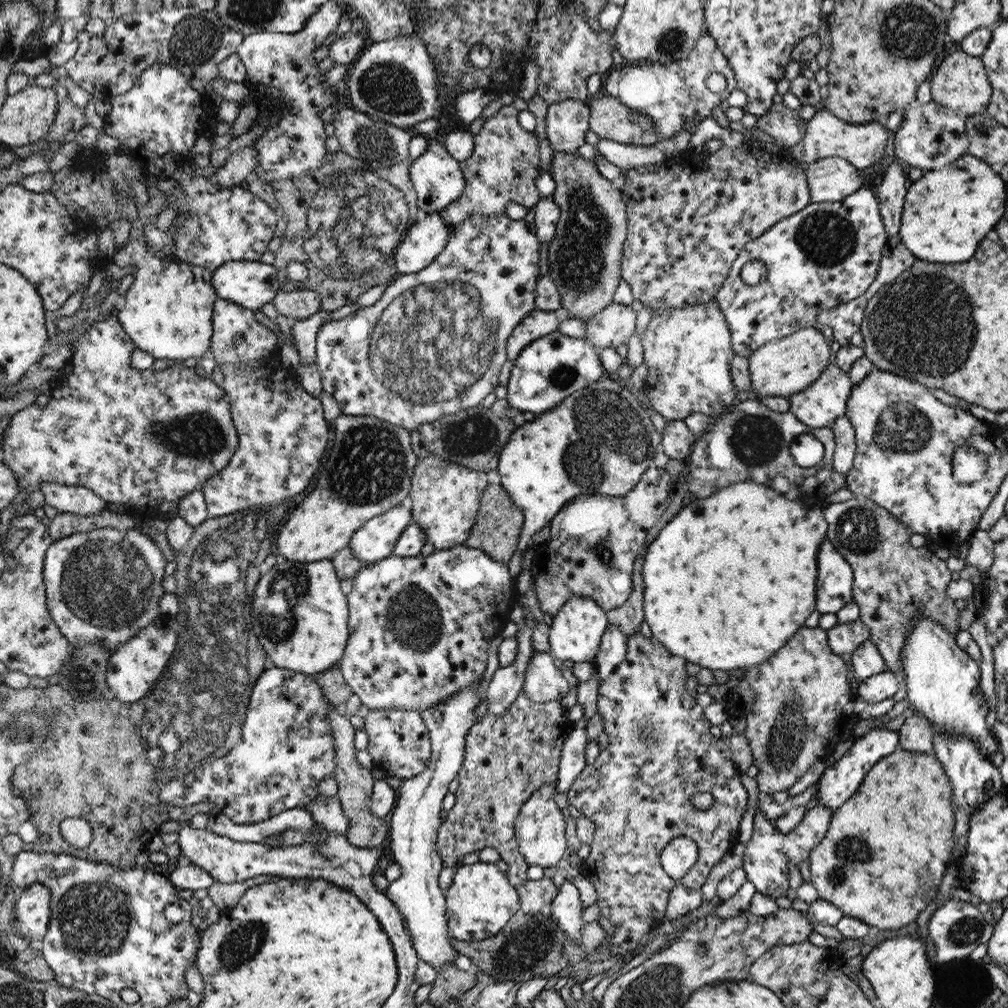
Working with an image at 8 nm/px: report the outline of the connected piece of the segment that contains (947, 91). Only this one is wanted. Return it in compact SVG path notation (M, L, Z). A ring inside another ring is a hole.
M962 50L946 56L940 66L931 74L928 81L930 83L932 101L955 110L963 117L985 112L992 94L992 87L990 86L984 64L982 64L982 59L970 56Z

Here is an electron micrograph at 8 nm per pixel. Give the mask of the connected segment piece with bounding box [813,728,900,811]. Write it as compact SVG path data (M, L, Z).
M873 728L870 731L866 730L866 735L856 739L850 750L840 760L827 765L826 770L818 780L819 787L814 795L813 803L823 804L834 811L842 807L859 790L868 771L871 771L880 760L892 755L892 752L900 750L898 748L899 740L899 733L890 731L890 729Z

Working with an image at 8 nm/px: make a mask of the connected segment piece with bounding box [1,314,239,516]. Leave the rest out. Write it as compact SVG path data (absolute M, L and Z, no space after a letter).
M114 314L90 325L73 342L73 355L67 369L67 376L62 382L57 383L50 394L50 401L44 407L38 407L35 403L25 409L19 410L12 416L11 423L6 429L1 450L2 461L9 465L19 478L19 488L24 488L28 494L36 492L44 483L55 482L68 486L79 486L90 489L106 503L127 504L132 506L142 516L156 516L156 508L162 503L178 503L189 492L194 491L208 480L218 478L218 474L231 462L232 455L236 452L239 436L231 418L230 405L226 399L226 393L211 378L199 375L197 369L186 367L183 361L176 366L167 367L161 371L150 368L141 371L132 364L132 352L136 352L136 343L120 323L119 317Z

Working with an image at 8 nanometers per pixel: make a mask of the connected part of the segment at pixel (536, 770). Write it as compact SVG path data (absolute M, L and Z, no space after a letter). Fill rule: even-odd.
M523 693L511 704L511 707L499 717L482 717L471 726L466 738L467 754L459 772L459 786L456 790L454 806L446 814L438 834L438 851L443 857L443 866L460 867L463 856L478 852L483 848L495 848L501 859L508 864L508 876L512 885L518 886L527 881L530 865L520 852L515 839L515 822L521 806L539 790L544 783L554 783L557 778L560 756L564 741L574 730L576 722L567 717L567 711L560 707L561 700L539 703L526 698Z

